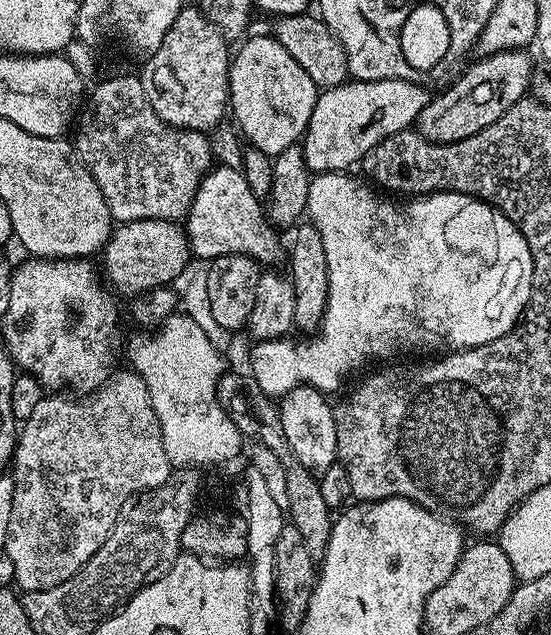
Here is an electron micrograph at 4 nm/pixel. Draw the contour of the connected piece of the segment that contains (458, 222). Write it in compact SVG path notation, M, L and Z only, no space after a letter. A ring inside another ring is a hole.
M320 172L317 173L311 179L310 189L308 190L308 206L306 211L308 213L309 223L316 226L316 230L320 230L320 238L324 238L324 250L328 250L328 306L324 310L324 318L322 319L322 326L317 334L307 335L305 338L298 338L302 340L294 340L295 338L283 338L281 340L259 340L253 346L254 349L250 352L250 368L249 371L256 378L256 382L260 382L260 390L264 390L264 394L268 394L272 398L279 398L278 396L285 396L283 400L279 401L279 412L281 414L281 422L284 427L284 436L288 439L288 446L292 447L292 452L296 455L296 458L303 463L304 468L314 475L321 475L325 470L328 470L328 466L332 466L337 463L338 460L338 443L336 442L336 422L334 408L332 404L328 404L327 400L319 392L334 392L342 384L342 379L349 374L353 368L361 366L365 360L378 360L383 356L383 361L390 362L393 356L410 356L413 352L434 352L430 354L438 354L443 350L461 350L464 348L475 348L476 346L484 346L488 342L496 342L496 338L500 338L504 334L508 334L514 328L514 325L522 319L523 312L526 311L526 305L530 303L530 291L534 289L534 259L530 253L530 247L528 242L524 238L524 234L520 234L520 230L514 225L505 214L498 208L493 208L491 204L486 203L484 200L478 200L475 196L469 196L468 194L460 194L459 192L432 192L428 196L419 196L417 198L407 199L406 204L398 205L394 198L387 198L385 195L379 194L369 183L361 184L356 177L350 176L354 174L347 174L346 172Z

